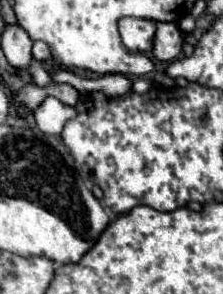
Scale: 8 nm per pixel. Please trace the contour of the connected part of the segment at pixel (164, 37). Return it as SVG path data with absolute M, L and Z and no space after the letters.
M157 22L155 42L153 42L153 56L161 62L175 60L183 50L183 34L175 22Z

